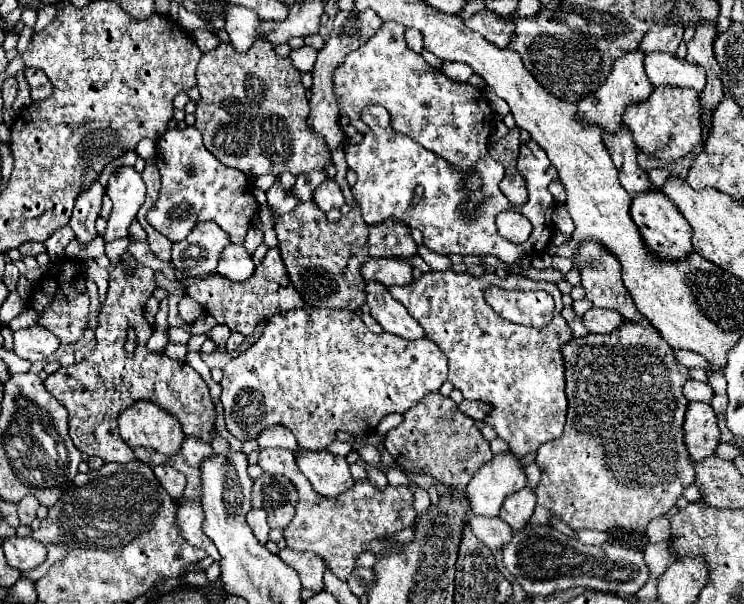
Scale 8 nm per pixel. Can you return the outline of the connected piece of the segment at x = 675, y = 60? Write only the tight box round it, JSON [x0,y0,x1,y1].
[645,52,705,92]

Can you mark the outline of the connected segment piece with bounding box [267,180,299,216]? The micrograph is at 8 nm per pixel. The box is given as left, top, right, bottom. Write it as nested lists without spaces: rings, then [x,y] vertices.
[[[279,180],[267,190],[267,204],[271,206],[271,210],[279,216],[279,214],[287,214],[291,212],[297,204],[299,204],[299,198],[293,196],[293,194],[287,194],[285,188],[279,184]]]

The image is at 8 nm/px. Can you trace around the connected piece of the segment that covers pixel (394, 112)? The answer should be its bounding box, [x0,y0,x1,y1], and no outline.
[333,20,493,210]

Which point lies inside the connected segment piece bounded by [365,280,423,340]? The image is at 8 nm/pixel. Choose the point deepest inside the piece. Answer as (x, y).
(392, 316)

